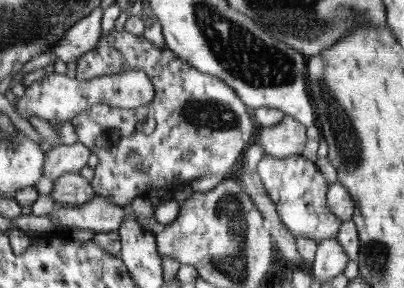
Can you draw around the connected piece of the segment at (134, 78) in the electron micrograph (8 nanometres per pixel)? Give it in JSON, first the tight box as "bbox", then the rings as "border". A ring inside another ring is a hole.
{"bbox":[16,70,154,124],"border":[[[130,70],[93,80],[70,79],[70,77],[53,72],[42,79],[34,81],[25,89],[25,94],[17,97],[16,113],[30,120],[32,116],[47,121],[49,124],[73,122],[74,117],[82,114],[95,104],[105,104],[117,109],[137,109],[152,103],[154,84],[148,74],[142,70]]]}

